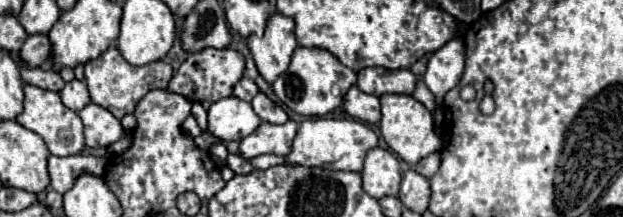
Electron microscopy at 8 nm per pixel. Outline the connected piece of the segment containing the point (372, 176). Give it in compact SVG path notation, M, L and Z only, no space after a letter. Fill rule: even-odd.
M383 148L369 150L363 166L363 190L373 198L397 196L401 184L399 160Z

